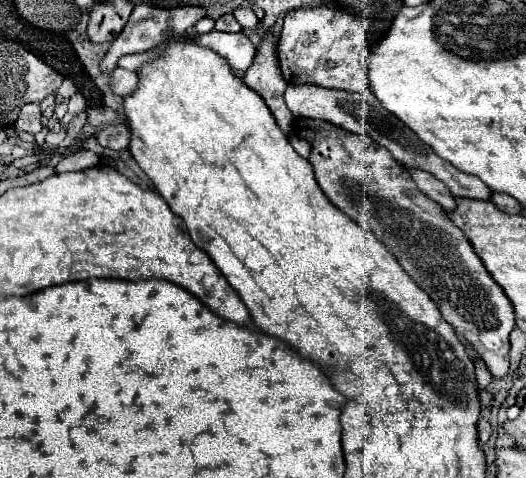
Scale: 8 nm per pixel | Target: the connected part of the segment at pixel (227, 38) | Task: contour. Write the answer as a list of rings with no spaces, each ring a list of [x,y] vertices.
[[[211,30],[207,34],[189,34],[189,38],[193,38],[197,44],[217,52],[219,56],[223,56],[237,74],[243,74],[253,62],[255,46],[245,36],[245,32],[231,34],[231,32]]]

